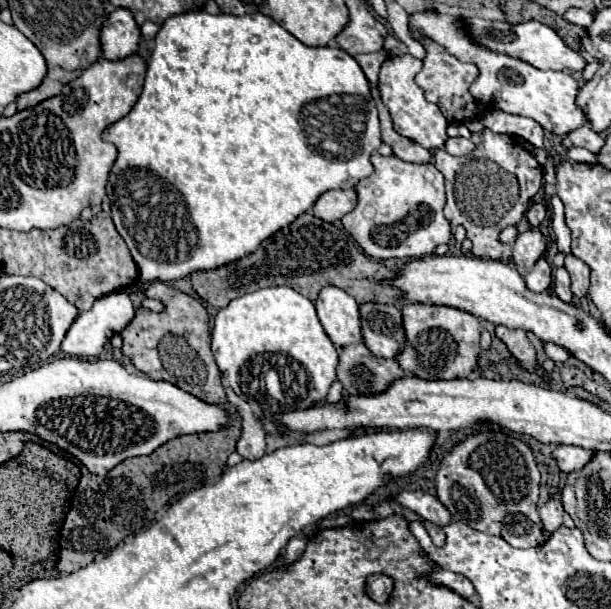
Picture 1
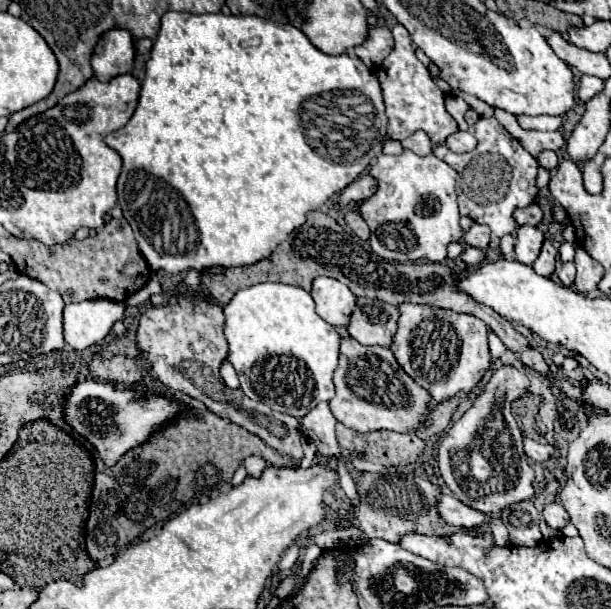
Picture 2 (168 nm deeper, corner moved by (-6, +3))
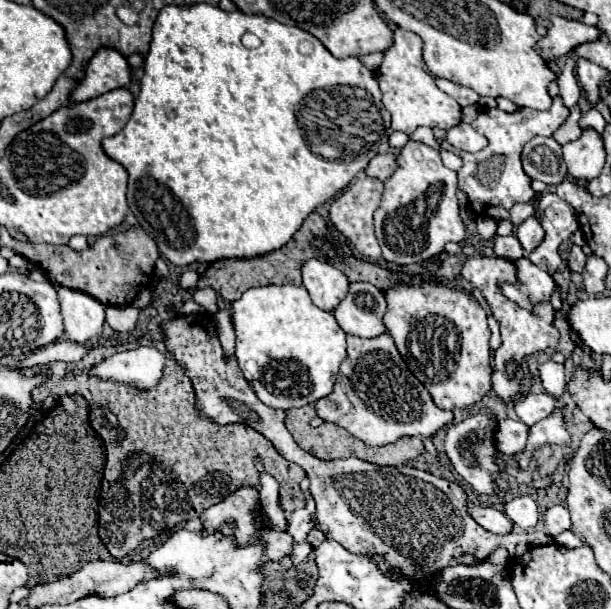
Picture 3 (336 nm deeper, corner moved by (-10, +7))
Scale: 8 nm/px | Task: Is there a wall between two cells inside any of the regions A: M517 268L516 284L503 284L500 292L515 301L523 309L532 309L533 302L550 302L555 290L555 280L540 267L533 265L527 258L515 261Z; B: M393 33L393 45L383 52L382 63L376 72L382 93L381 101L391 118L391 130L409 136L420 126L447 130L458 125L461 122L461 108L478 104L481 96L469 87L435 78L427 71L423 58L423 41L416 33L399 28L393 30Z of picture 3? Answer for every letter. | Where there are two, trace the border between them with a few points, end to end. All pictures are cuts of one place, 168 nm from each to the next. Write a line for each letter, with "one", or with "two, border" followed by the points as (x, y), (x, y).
A: one
B: two, border (435, 78), (435, 83), (461, 107)

